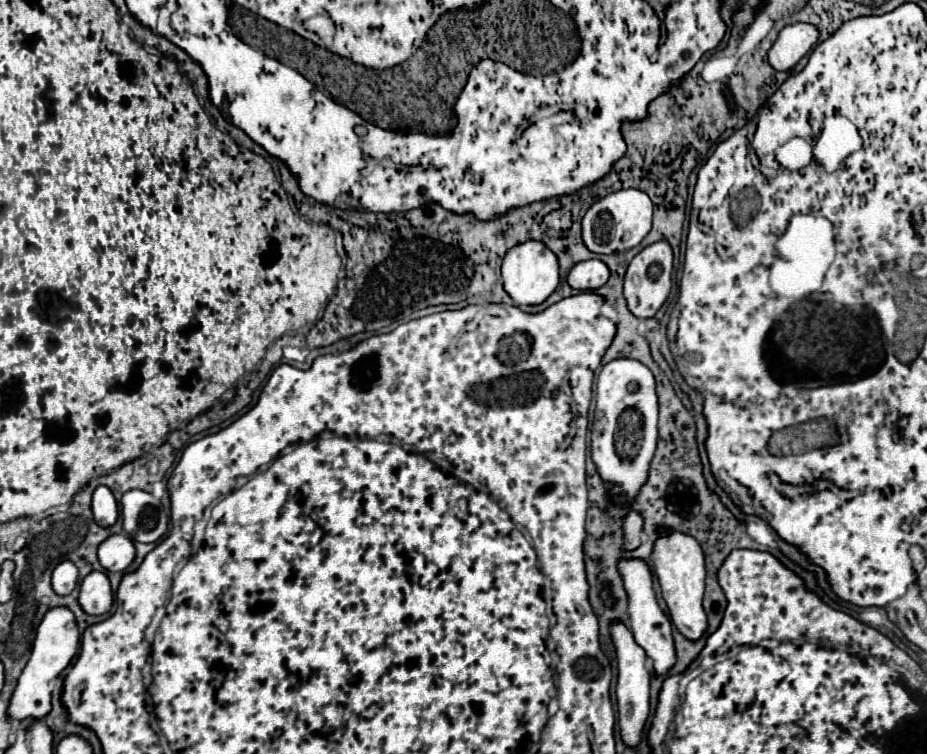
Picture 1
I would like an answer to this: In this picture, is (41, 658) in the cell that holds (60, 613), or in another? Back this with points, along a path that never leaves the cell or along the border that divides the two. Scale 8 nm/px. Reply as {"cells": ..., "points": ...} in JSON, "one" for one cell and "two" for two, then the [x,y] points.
{"cells":"one","points":[[46,636]]}

